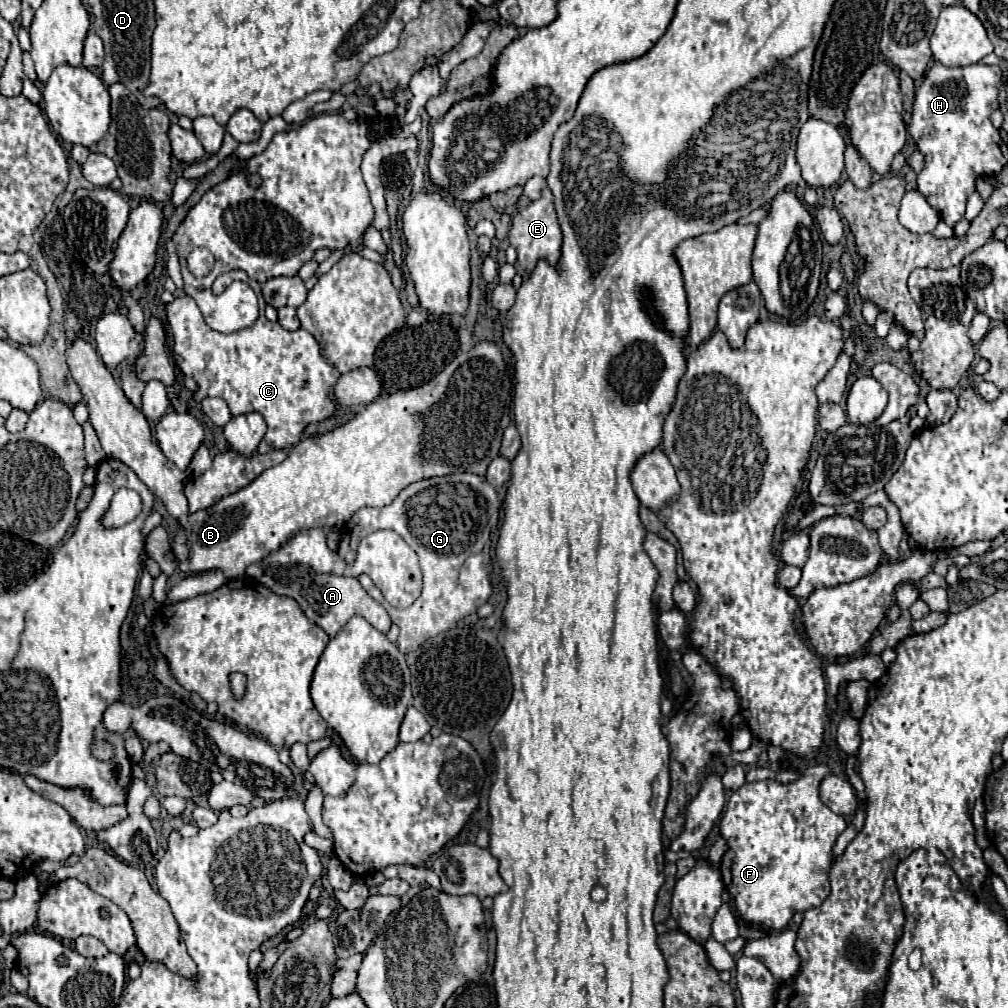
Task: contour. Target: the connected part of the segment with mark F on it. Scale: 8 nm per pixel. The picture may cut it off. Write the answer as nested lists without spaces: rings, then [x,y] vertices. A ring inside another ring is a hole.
[[[812,766],[810,778],[808,768],[788,784],[776,780],[746,782],[738,788],[720,818],[720,834],[728,840],[728,852],[722,858],[720,872],[722,880],[728,886],[730,896],[734,898],[734,912],[750,924],[758,924],[766,930],[784,930],[796,912],[806,912],[808,908],[820,906],[830,894],[828,872],[832,866],[832,850],[836,838],[844,832],[846,820],[840,814],[834,814],[818,796],[820,780],[830,774],[828,766]],[[796,810],[802,812],[802,818],[796,818]]]

